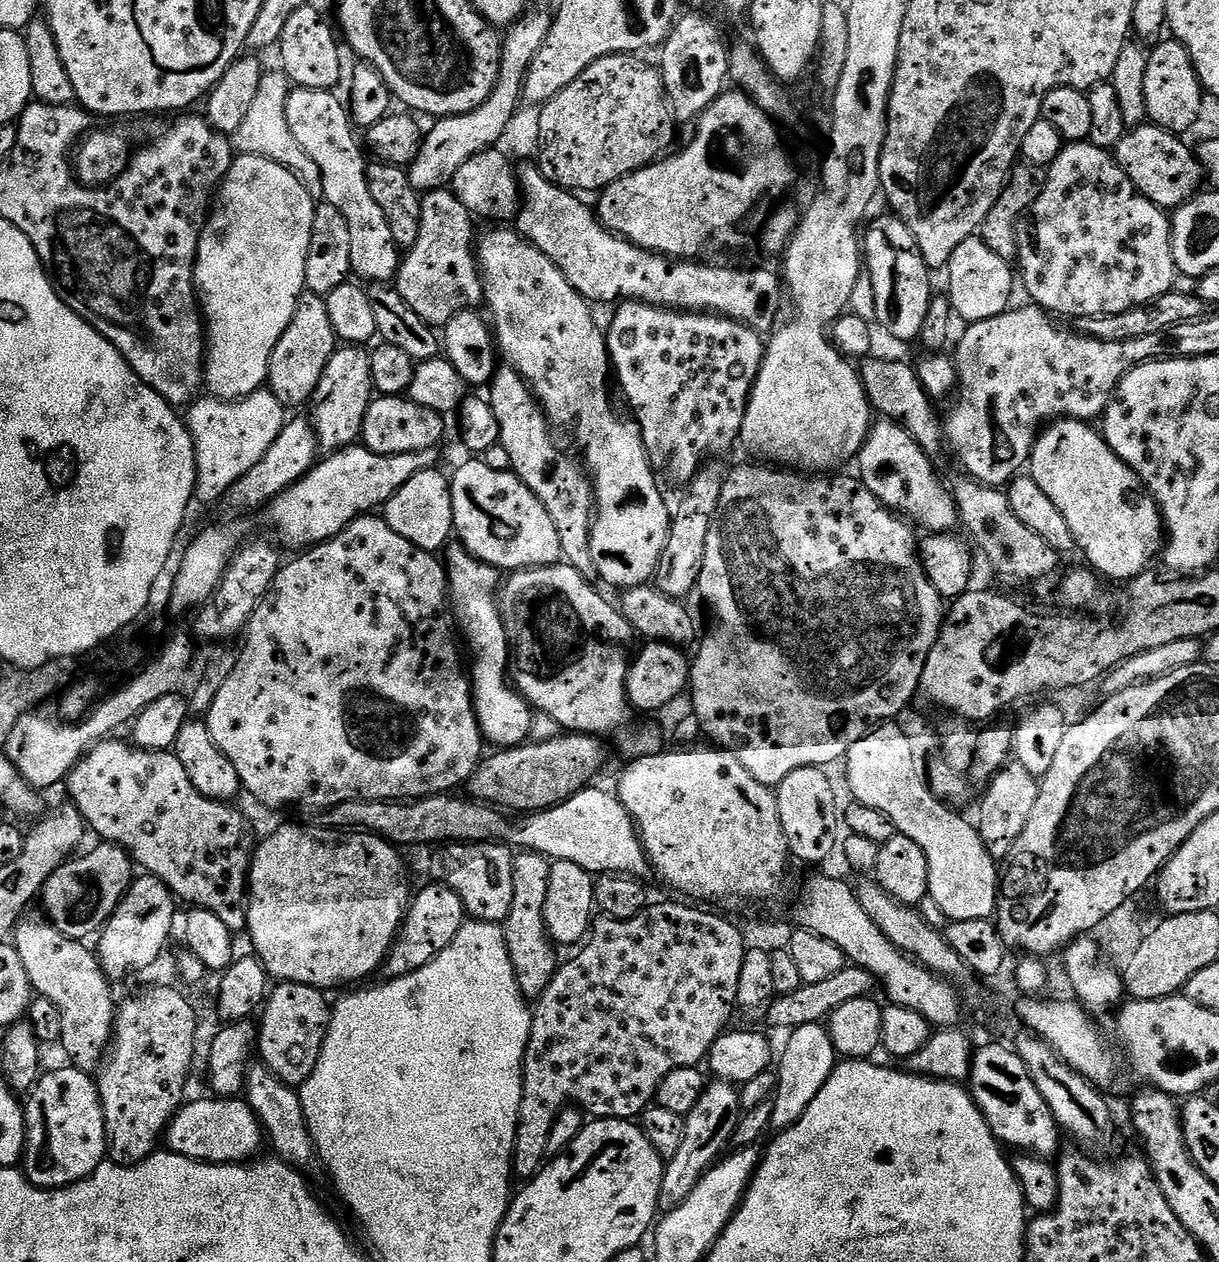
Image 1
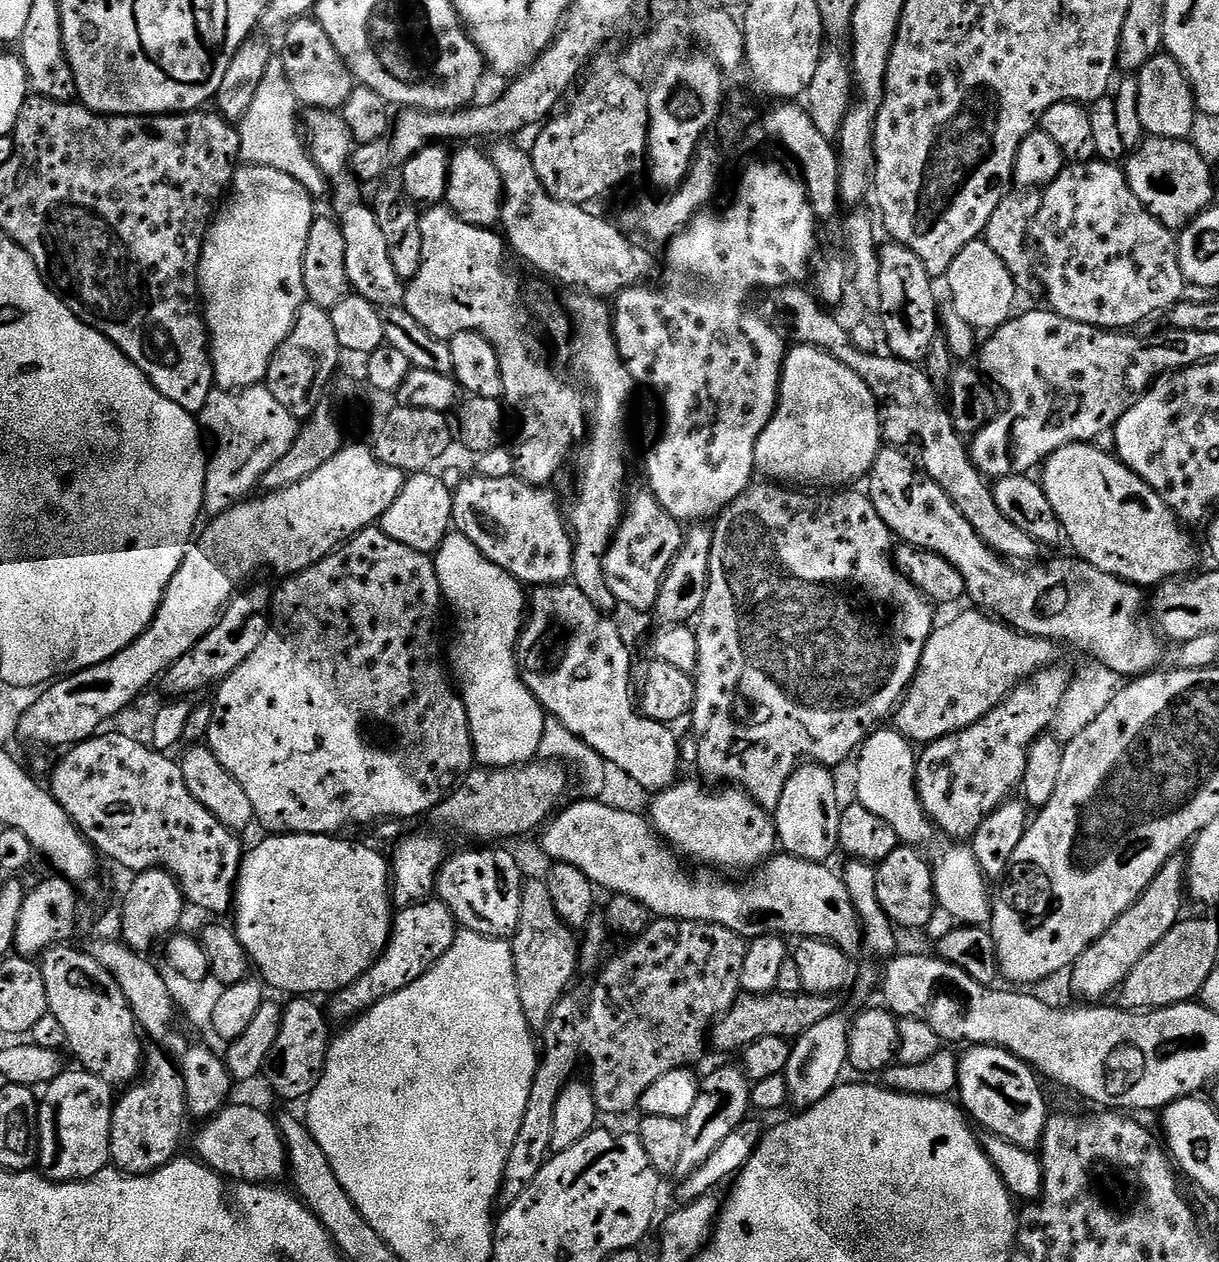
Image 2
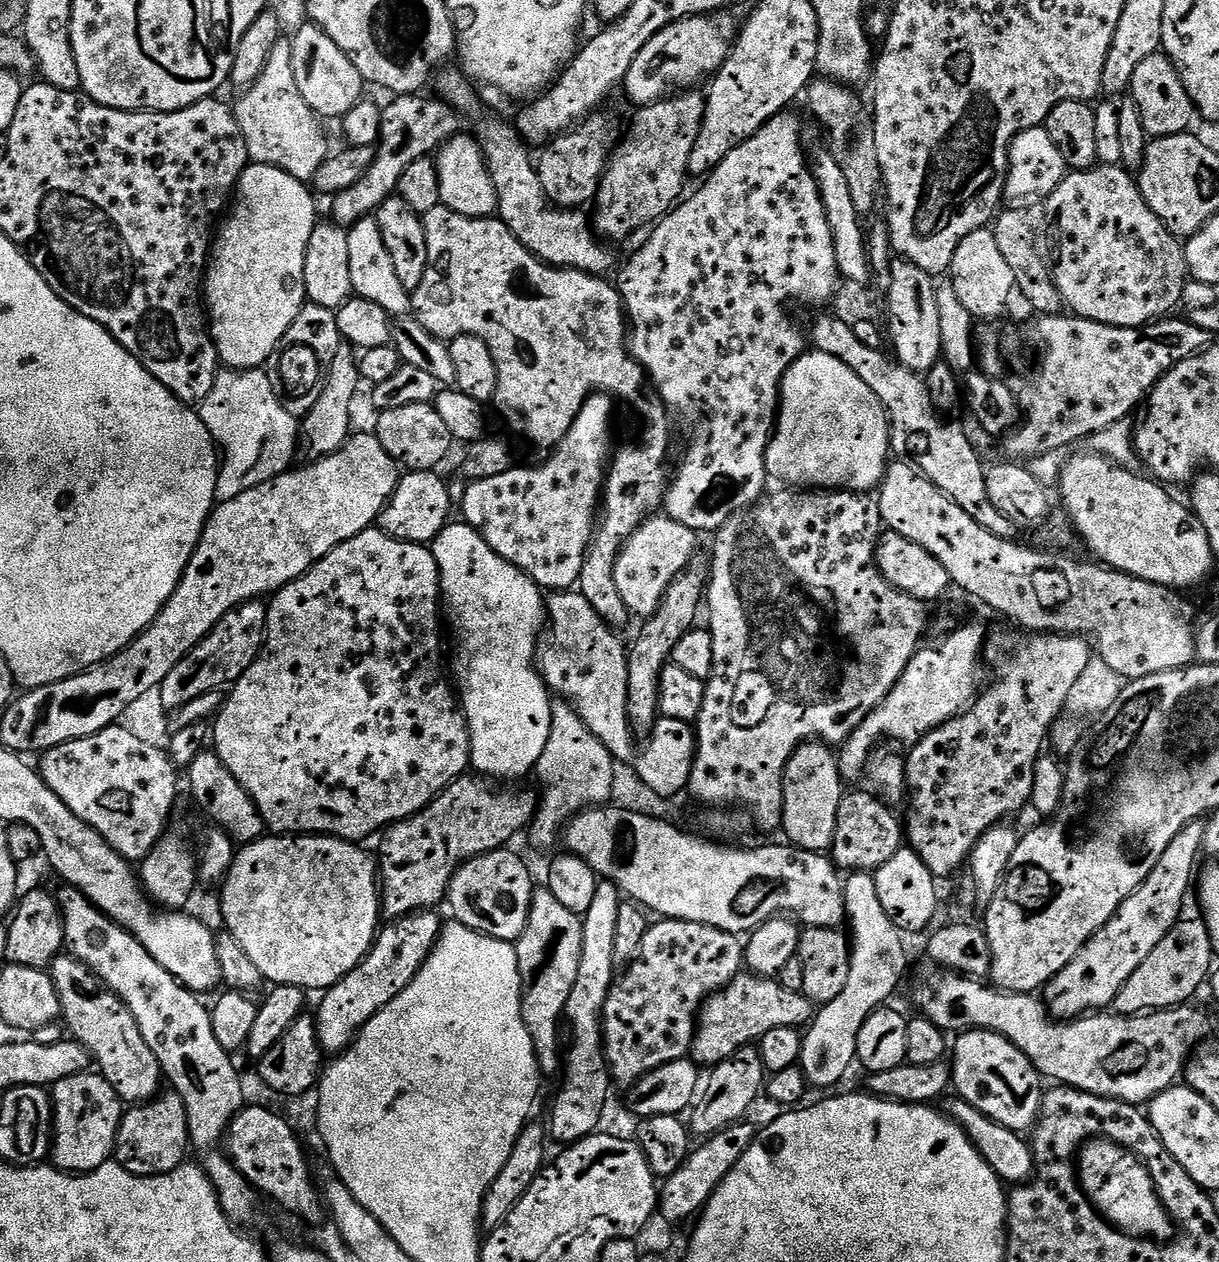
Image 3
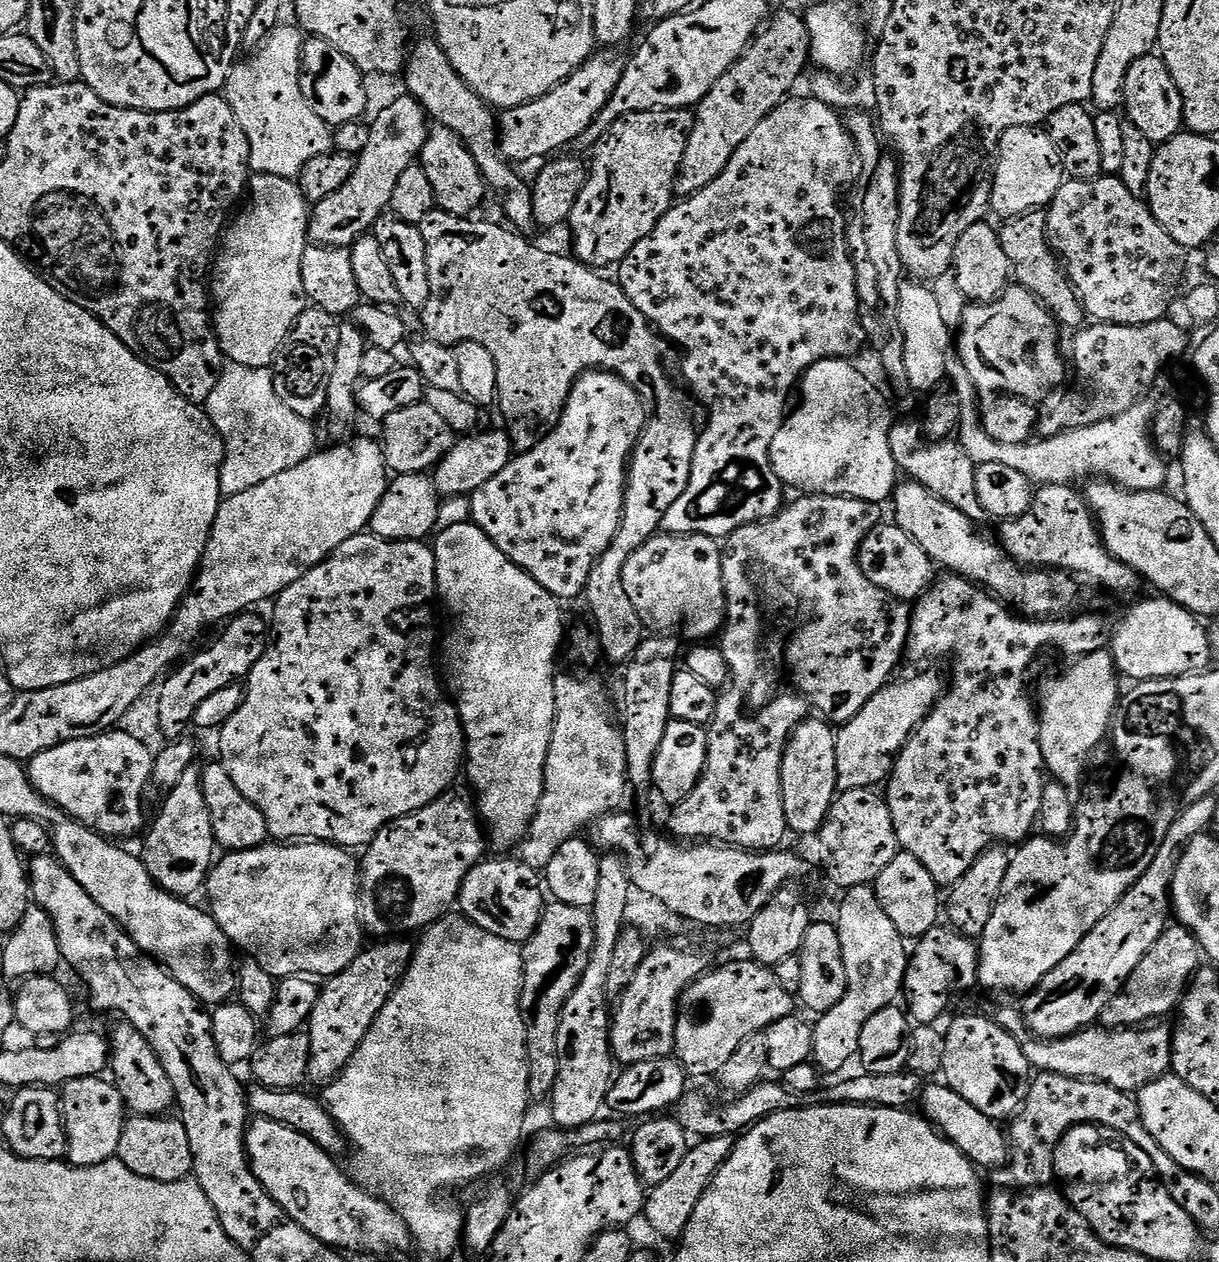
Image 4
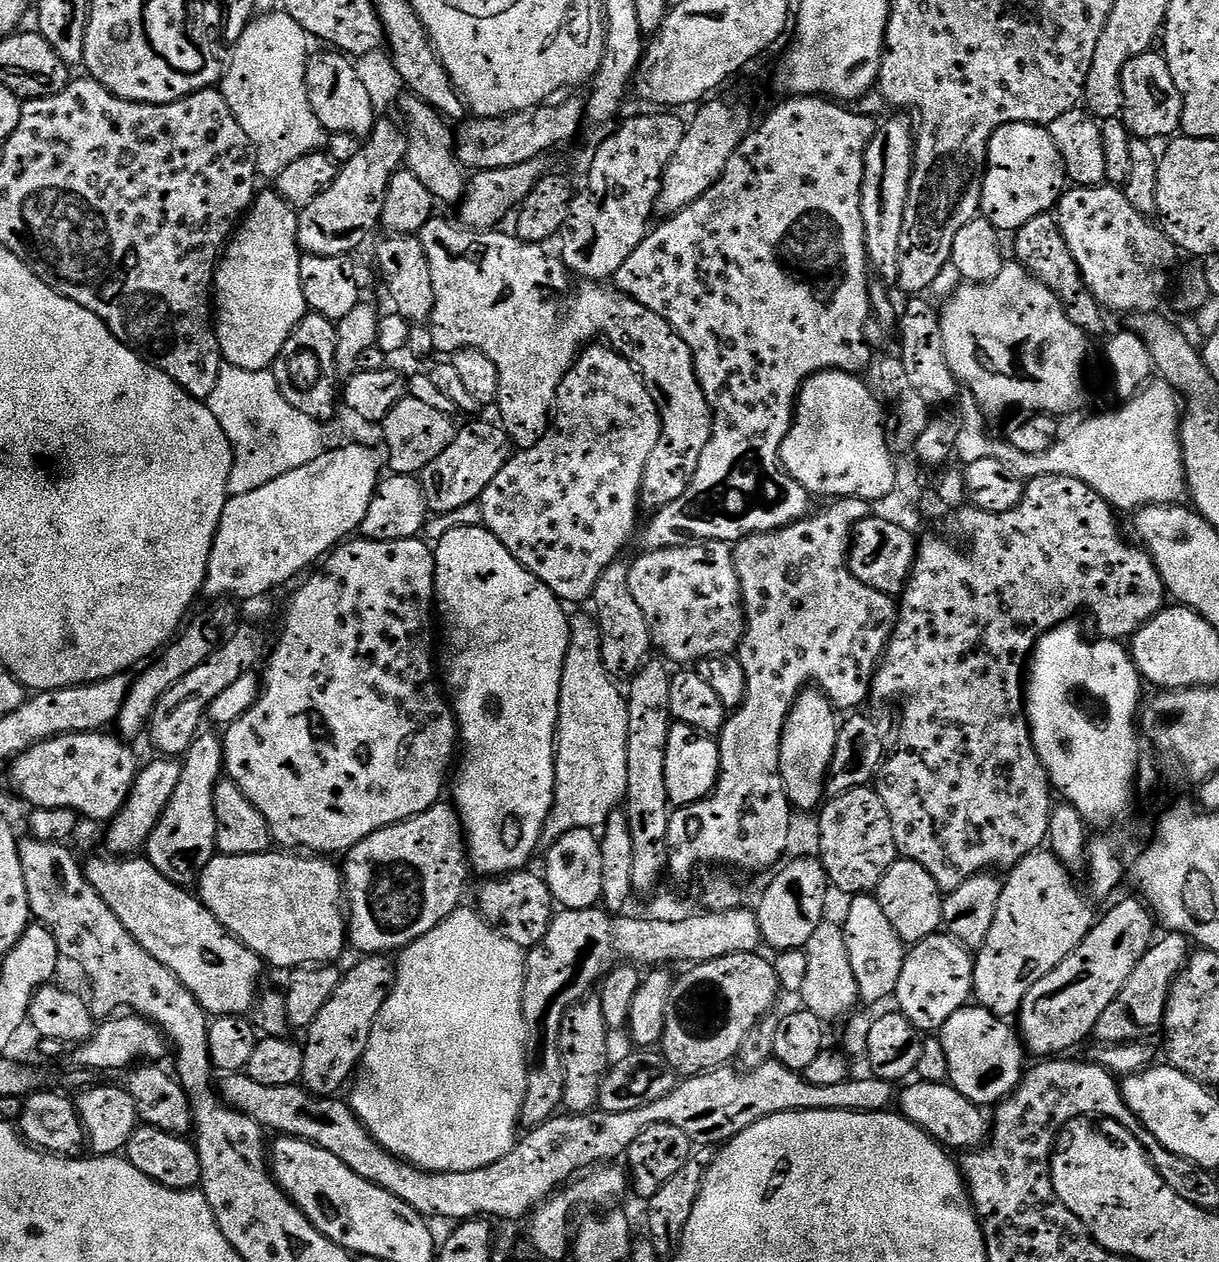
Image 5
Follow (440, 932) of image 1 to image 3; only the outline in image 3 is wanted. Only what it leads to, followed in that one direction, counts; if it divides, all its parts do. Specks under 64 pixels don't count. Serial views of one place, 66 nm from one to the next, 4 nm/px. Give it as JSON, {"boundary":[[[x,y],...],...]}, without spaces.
{"boundary":[[[425,910],[411,916],[397,919],[377,935],[368,956],[360,965],[346,974],[332,988],[323,993],[320,1000],[320,1009],[314,1012],[316,1033],[319,1034],[320,1047],[325,1053],[339,1054],[346,1052],[348,1047],[355,1042],[360,1031],[389,1004],[422,970],[428,960],[428,955],[440,942],[442,919],[439,911]]]}

